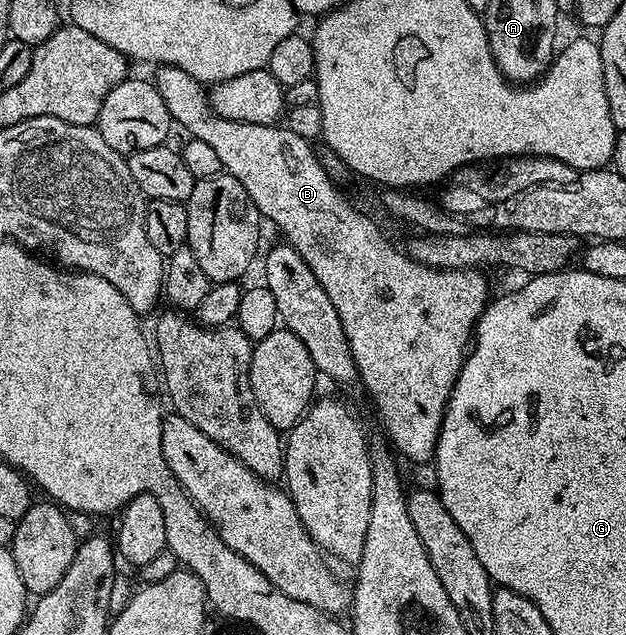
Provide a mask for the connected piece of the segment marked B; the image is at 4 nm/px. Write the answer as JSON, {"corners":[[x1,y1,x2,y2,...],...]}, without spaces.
{"corners":[[166,64,157,67,155,72,154,83,156,89,158,94,162,94,162,102,166,102,166,110,172,115,173,121,179,127,181,124,182,127,188,128,187,135,191,139,208,143,218,153,221,169,227,175,238,178,238,182,242,182,242,190,246,190,246,194,250,194,250,198,254,202,254,206,260,211,261,217,267,223,269,220,278,231,284,232,283,239,291,244,294,250,298,250,298,254,306,262,306,266,310,266,310,270,314,270,314,278,318,278,322,290,326,290,326,294,330,294,330,302,334,302,334,310,338,310,338,318,342,318,342,330,346,330,346,338,352,351,352,357,360,371,360,383,364,385,365,393,369,397,372,395,372,400,376,403,381,418,384,419,385,430,383,429,383,431,386,433,391,447,399,455,401,452,406,459,413,460,416,464,424,464,427,460,429,463,435,457,436,440,440,436,440,423,444,420,444,411,448,409,448,399,453,386,456,384,460,367,465,362,466,353,469,351,474,329,490,300,489,281,486,279,485,273,475,268,431,268,425,264,420,264,417,260,413,260,411,256,403,251,400,251,401,253,396,252,395,246,380,233,379,226,372,221,373,217,361,212,355,203,351,204,340,193,343,191,326,176,326,171,322,170,322,166,318,164,318,159,315,158,313,145,309,142,307,144,300,137,303,135,299,131,287,126,281,126,279,123,251,124,250,122,238,122,230,118,222,118,208,103,208,92,205,85,190,74,186,74,186,70,178,70,174,66]]}

